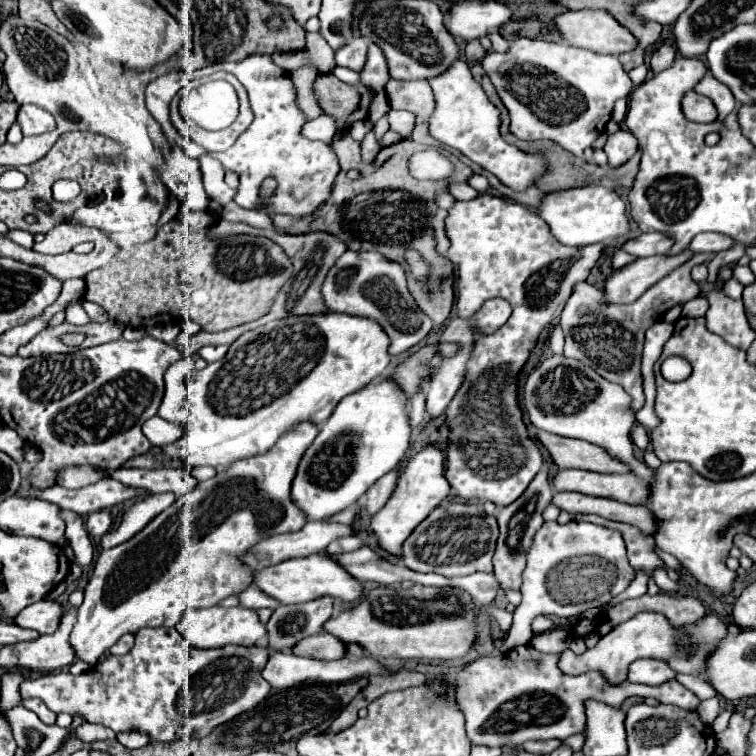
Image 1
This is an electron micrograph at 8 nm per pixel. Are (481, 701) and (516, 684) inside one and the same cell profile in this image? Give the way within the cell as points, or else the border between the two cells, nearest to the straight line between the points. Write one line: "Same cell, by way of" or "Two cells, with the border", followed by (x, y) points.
Same cell, by way of (500, 699)

